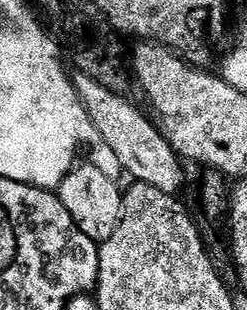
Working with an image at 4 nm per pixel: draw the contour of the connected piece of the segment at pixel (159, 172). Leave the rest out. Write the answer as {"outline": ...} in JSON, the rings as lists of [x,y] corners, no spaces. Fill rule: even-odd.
{"outline":[[[82,74],[74,77],[75,89],[93,122],[97,126],[97,134],[117,154],[117,162],[121,162],[124,173],[132,181],[153,186],[164,197],[171,198],[183,188],[183,168],[181,158],[169,146],[169,142],[160,134],[159,125],[142,107],[130,104],[126,95],[101,86],[89,76]]]}

